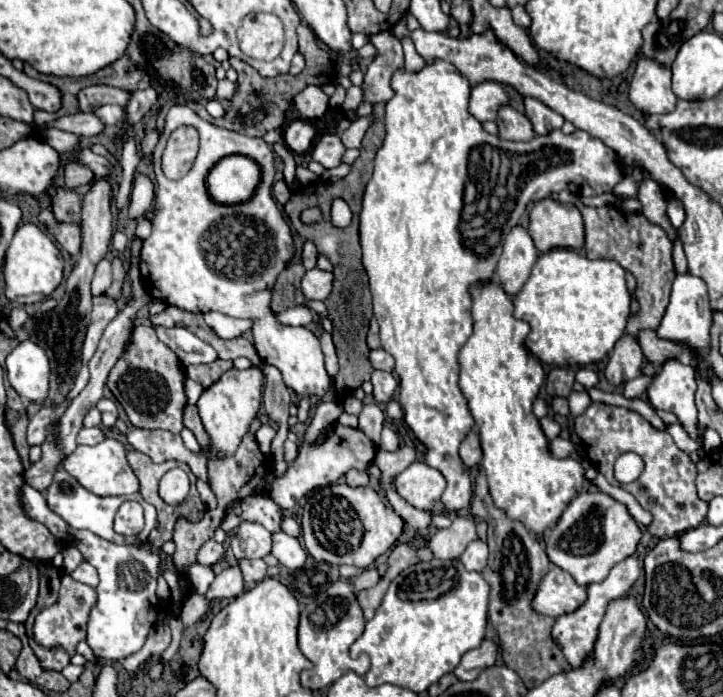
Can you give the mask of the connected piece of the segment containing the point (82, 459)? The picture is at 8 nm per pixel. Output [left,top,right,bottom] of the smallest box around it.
[64,438,138,496]

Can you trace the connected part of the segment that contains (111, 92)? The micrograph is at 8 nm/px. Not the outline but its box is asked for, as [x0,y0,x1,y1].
[78,86,130,112]

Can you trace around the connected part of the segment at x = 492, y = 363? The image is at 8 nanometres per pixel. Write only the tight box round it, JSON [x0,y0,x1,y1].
[458,280,590,534]

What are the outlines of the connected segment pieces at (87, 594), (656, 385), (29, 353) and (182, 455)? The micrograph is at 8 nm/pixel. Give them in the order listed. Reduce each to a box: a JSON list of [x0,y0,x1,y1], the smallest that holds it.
[[34,574,96,656],[648,358,704,438],[6,340,48,404],[116,419,208,484]]

